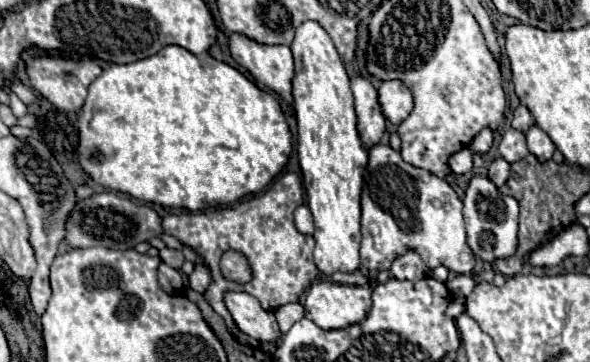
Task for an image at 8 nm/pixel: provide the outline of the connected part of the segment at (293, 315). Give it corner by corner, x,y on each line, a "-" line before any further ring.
286,303
284,307
276,309
276,321
278,321
278,327
282,331
282,335
298,321
304,317
304,307
300,303

